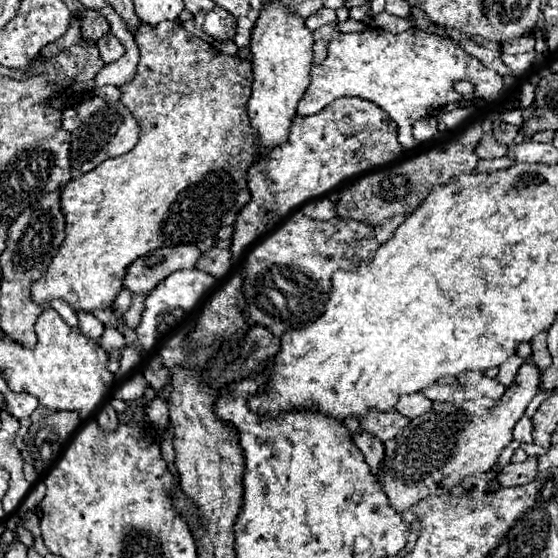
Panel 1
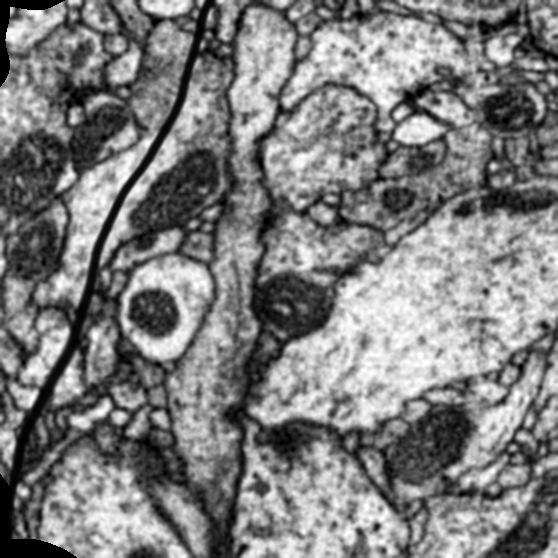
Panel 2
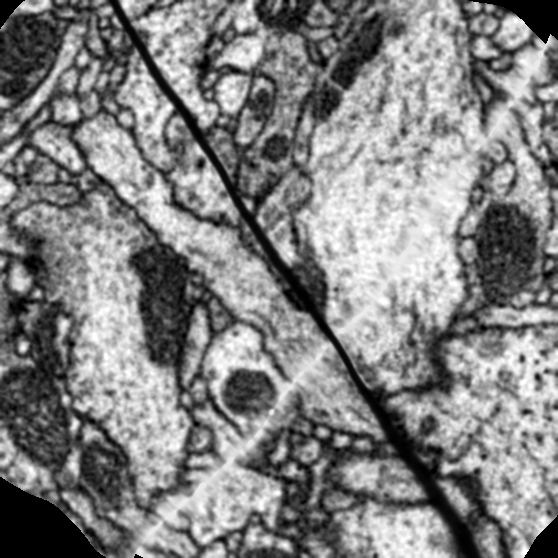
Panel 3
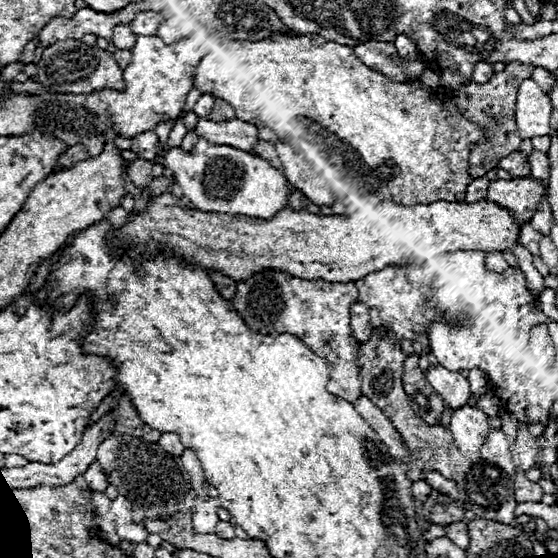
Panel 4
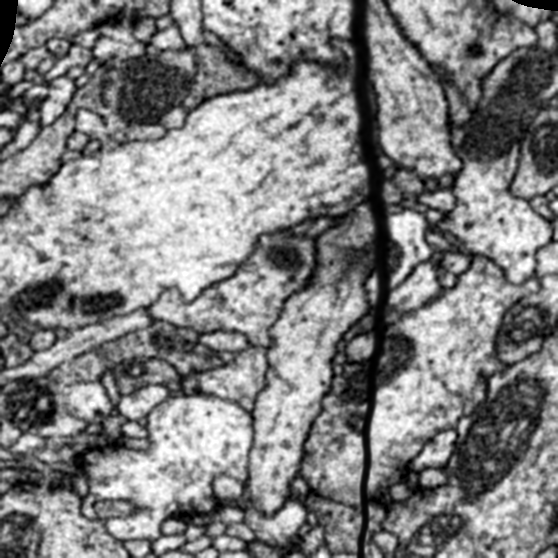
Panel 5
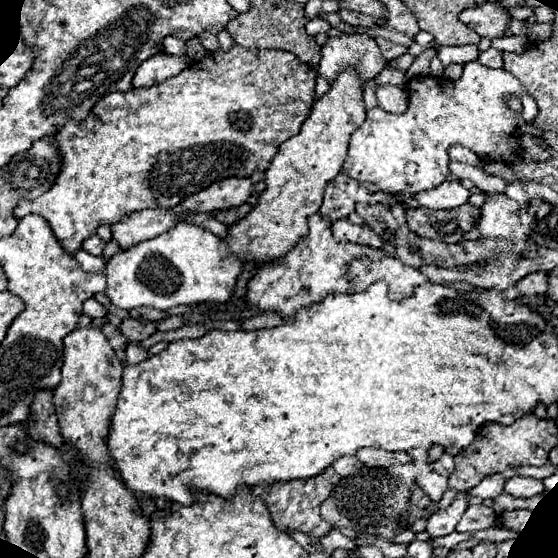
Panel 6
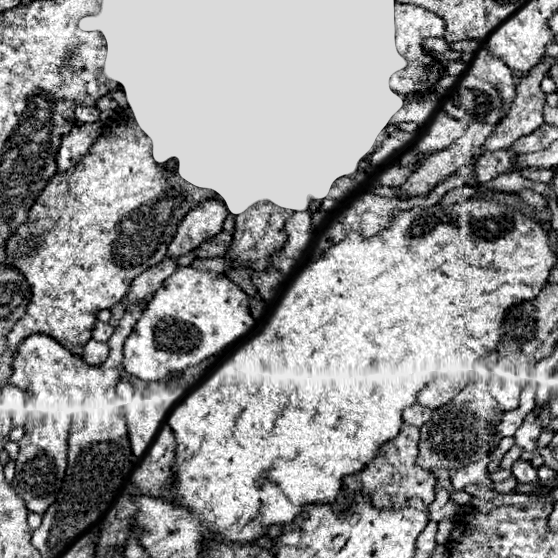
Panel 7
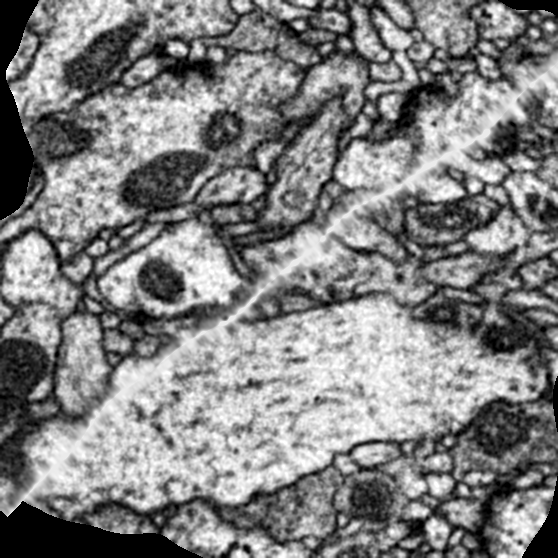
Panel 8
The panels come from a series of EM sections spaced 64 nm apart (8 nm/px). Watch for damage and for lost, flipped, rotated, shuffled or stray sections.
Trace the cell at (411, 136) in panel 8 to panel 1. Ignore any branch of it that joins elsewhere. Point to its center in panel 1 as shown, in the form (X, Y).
(408, 75)

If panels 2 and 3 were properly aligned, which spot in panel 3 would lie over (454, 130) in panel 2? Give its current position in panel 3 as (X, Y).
(259, 57)

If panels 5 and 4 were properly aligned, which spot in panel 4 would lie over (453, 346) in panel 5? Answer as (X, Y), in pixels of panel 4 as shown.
(274, 73)

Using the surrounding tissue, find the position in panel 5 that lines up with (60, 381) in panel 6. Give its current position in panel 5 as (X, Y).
(450, 124)

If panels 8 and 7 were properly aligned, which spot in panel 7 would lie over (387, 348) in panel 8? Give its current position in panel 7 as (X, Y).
(383, 288)

